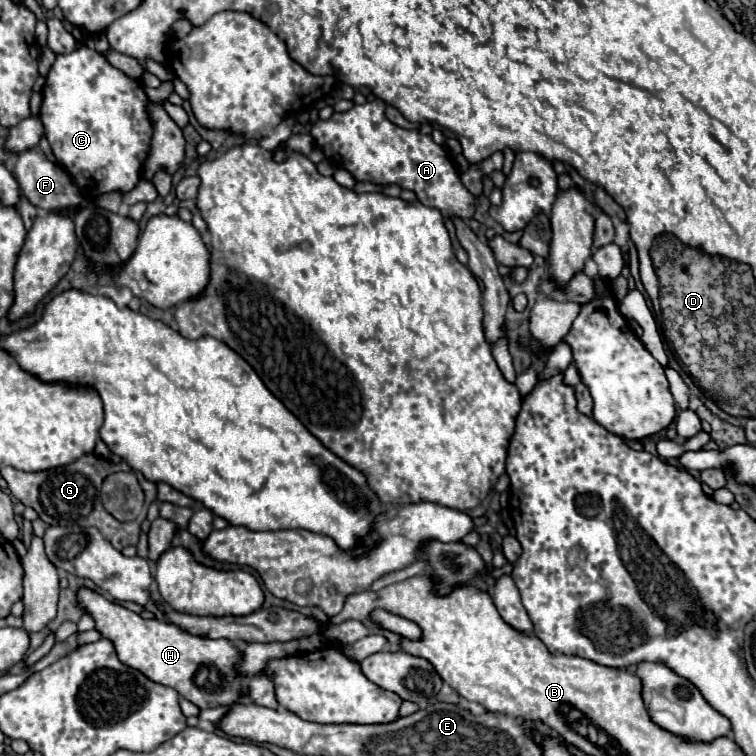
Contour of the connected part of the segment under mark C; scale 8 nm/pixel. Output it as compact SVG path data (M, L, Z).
M82 44L70 54L56 56L56 62L52 64L42 90L42 98L44 100L42 100L40 120L44 124L50 148L58 164L70 170L74 184L78 186L84 198L92 200L98 194L114 192L114 190L128 192L138 184L142 164L148 156L152 122L146 114L148 98L136 80L128 78L122 70L114 68L102 54Z

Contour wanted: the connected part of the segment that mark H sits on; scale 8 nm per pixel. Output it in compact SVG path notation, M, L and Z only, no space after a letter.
M78 588L76 600L78 606L94 618L94 628L102 634L102 638L114 642L120 662L140 670L152 682L174 688L198 708L232 704L246 694L244 680L234 672L234 664L240 660L240 652L236 646L230 644L230 640L212 640L208 636L190 634L164 620L142 618L136 612L130 612L128 608L104 598L100 592L90 588Z

